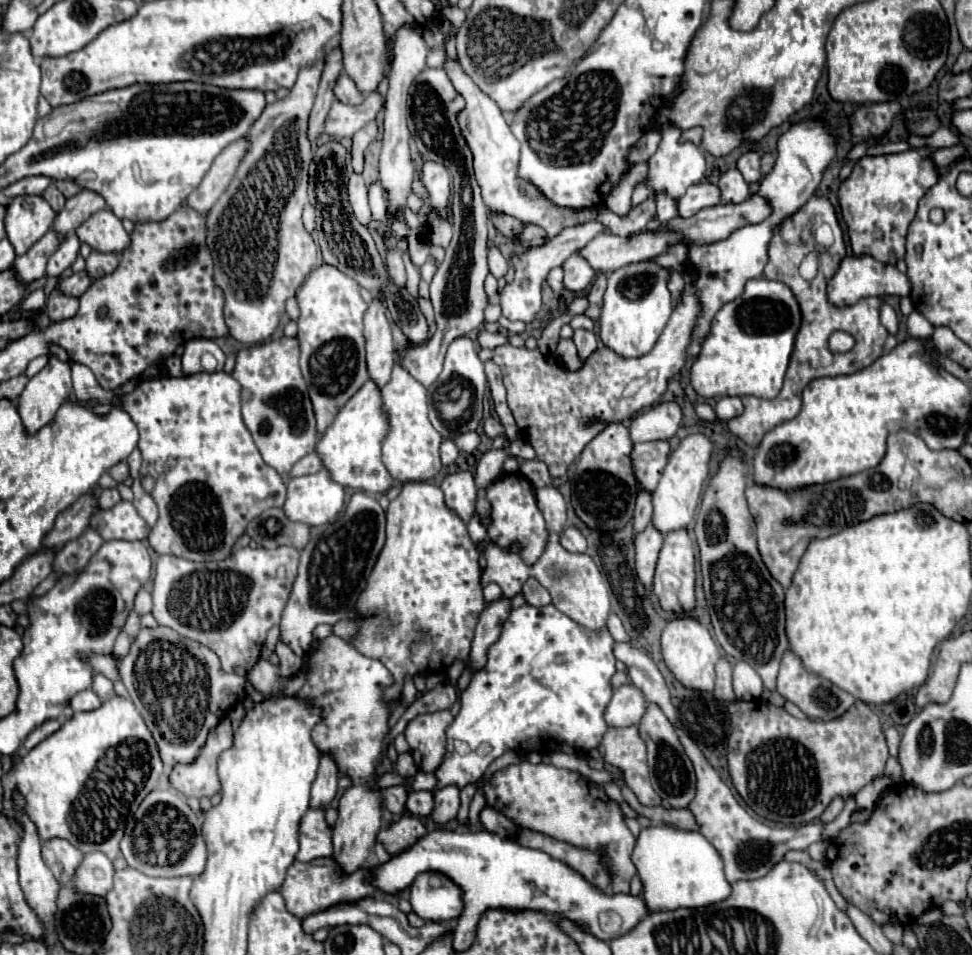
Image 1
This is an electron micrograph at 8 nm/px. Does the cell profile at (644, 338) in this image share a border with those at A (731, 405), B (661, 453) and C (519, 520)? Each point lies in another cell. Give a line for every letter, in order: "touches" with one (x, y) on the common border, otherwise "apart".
A: apart
B: apart
C: apart

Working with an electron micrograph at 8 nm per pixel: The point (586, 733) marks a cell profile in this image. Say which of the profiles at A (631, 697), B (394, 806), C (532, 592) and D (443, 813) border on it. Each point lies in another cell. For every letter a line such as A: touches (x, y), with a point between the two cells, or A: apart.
A: touches (606, 708)
B: apart
C: touches (536, 606)
D: touches (450, 784)

